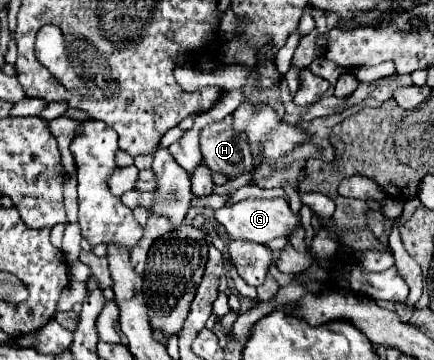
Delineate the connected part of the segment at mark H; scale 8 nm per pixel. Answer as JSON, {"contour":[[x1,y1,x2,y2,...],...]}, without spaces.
{"contour":[[233,117,213,121,201,129,203,163,211,171,223,171,231,179,251,169,249,141,233,129]]}

